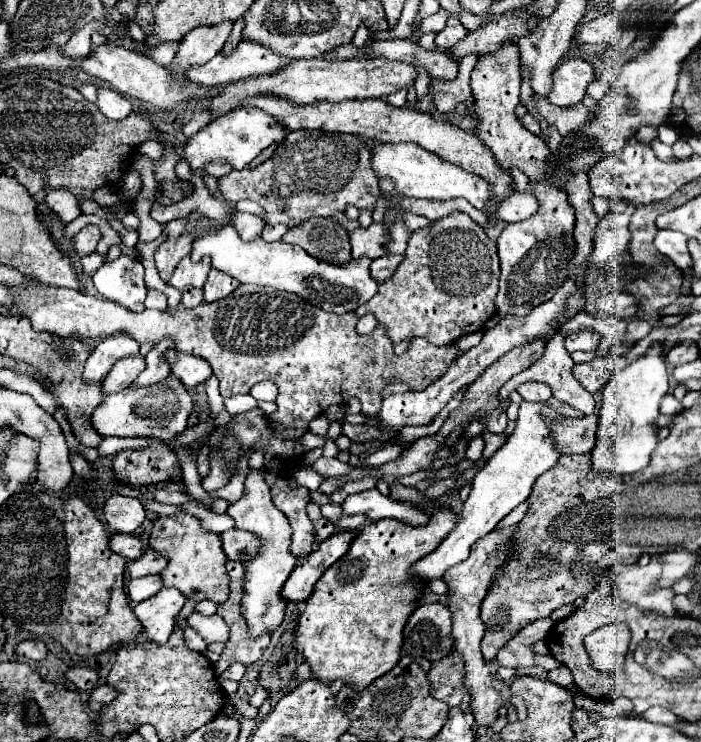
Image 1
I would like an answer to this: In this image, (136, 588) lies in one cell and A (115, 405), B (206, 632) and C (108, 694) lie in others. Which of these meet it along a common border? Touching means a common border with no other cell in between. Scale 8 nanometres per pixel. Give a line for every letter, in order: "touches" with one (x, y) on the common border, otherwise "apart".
A: apart
B: apart
C: apart

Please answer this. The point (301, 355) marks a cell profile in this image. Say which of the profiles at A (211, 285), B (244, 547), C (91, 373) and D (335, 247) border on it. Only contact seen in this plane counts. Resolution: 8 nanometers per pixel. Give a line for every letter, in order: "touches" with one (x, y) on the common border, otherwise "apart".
A: touches (221, 298)
B: apart
C: touches (124, 333)
D: apart

